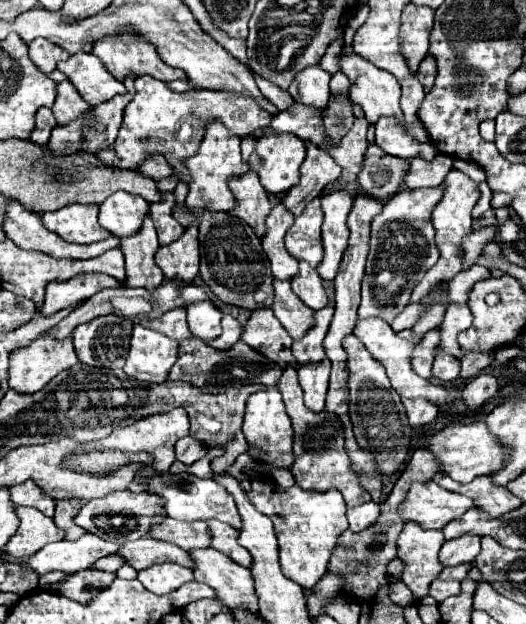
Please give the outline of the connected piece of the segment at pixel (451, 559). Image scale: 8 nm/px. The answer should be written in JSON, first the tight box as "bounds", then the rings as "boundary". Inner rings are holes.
{"bounds":[439,535,481,567],"boundary":[[[463,535],[463,537],[447,541],[439,551],[441,565],[455,567],[459,563],[471,563],[481,549],[479,541],[481,541],[481,537],[477,537],[477,535]]]}

